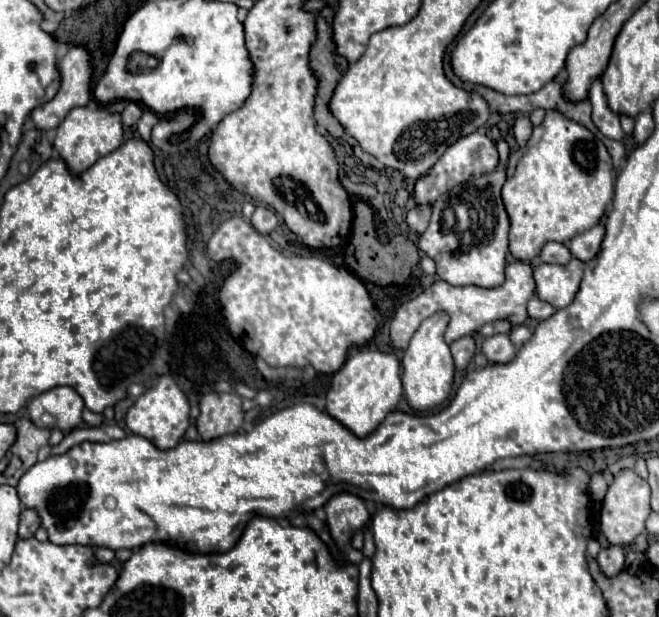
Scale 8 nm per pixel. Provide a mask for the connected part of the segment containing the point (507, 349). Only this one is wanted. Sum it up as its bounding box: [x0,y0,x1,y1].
[482,334,516,364]

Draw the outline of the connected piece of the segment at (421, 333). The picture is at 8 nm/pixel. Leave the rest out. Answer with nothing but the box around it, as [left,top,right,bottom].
[402,312,454,412]

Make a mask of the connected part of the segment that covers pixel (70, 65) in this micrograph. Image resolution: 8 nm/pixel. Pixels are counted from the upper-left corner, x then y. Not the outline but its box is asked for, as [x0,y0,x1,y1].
[30,46,90,130]

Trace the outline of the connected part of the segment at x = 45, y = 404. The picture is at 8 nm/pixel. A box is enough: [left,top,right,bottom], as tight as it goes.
[28,386,84,434]

